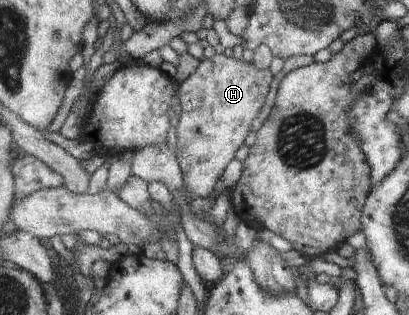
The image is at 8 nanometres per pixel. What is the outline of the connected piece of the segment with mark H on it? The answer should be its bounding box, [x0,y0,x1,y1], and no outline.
[176,54,273,203]

